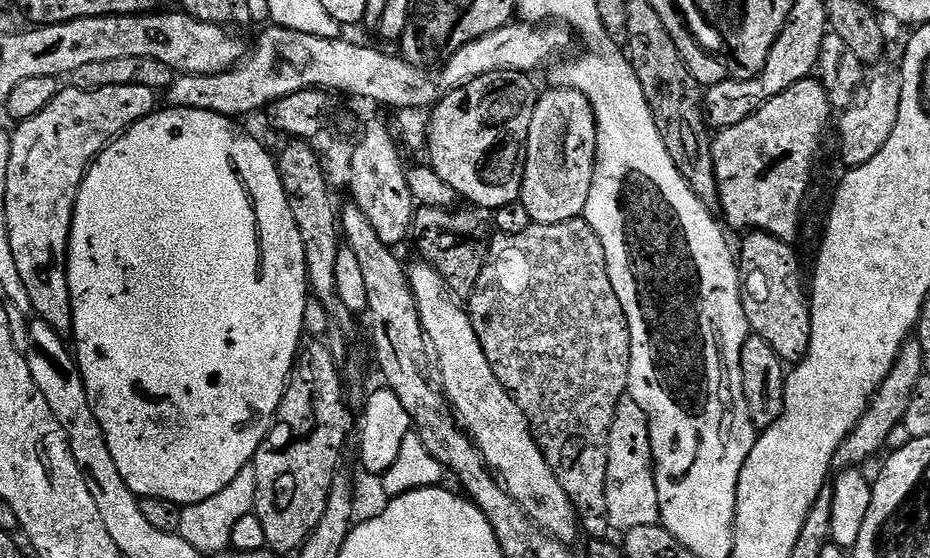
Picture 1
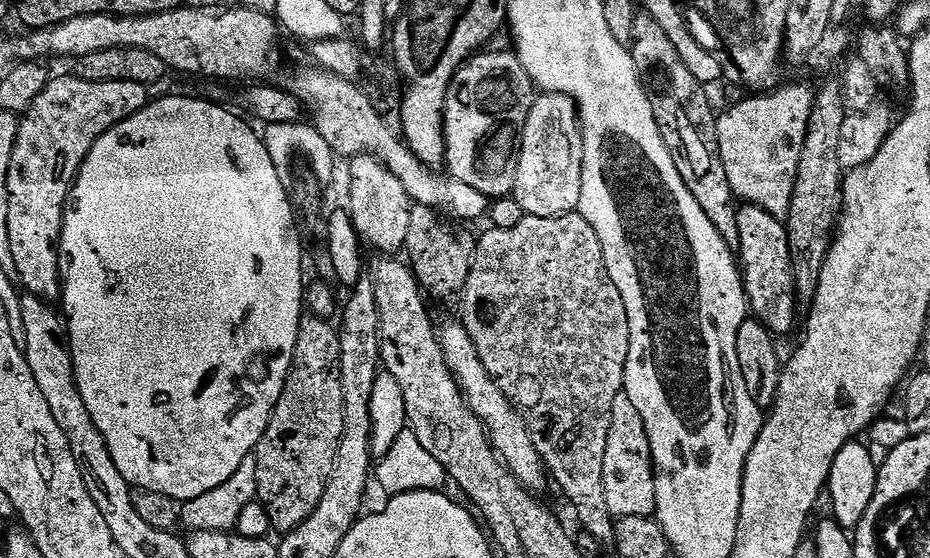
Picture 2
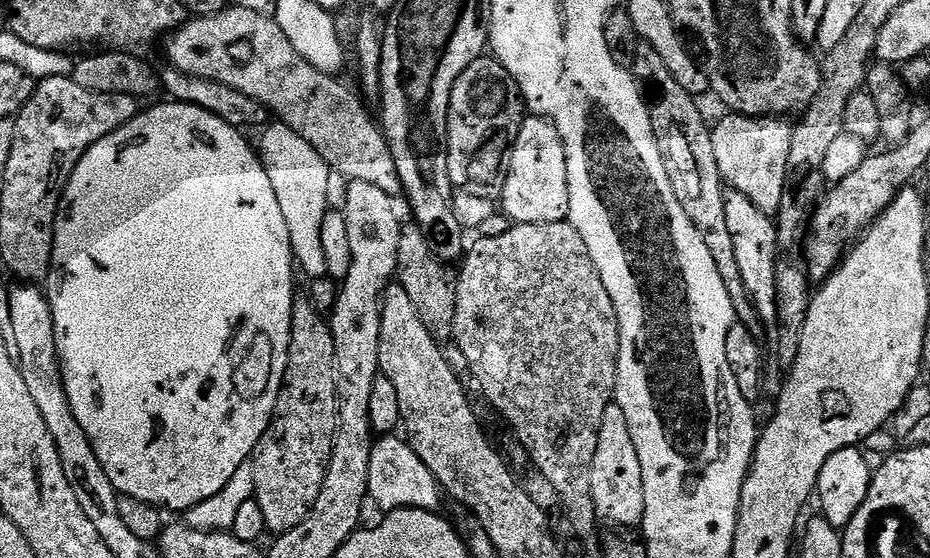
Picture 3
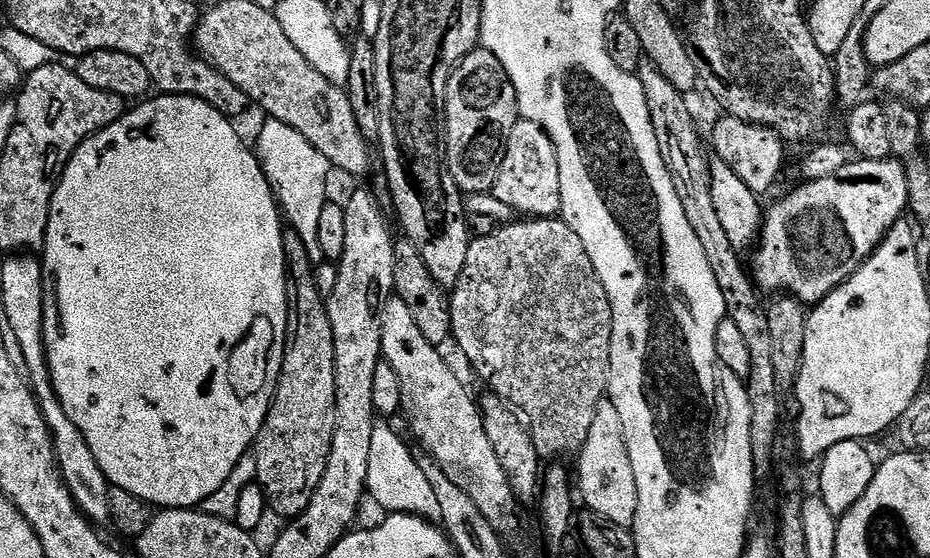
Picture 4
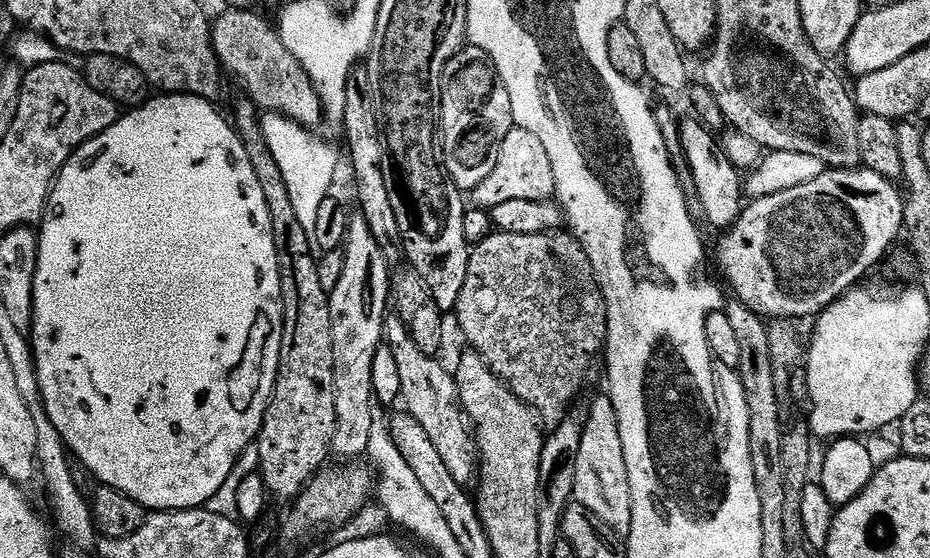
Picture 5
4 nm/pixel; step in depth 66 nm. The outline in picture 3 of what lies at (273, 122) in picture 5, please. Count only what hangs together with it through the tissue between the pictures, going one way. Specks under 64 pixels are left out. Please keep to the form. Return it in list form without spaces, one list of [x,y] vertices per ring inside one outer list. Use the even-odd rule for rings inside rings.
[[[283,122],[269,123],[264,132],[264,137],[258,143],[258,155],[264,162],[266,174],[270,174],[270,182],[274,186],[274,194],[278,194],[278,204],[282,206],[282,218],[286,218],[286,226],[290,230],[290,242],[295,263],[308,276],[328,276],[326,266],[326,253],[322,250],[322,218],[329,212],[328,204],[328,175],[330,169],[327,162],[320,157],[319,152],[303,140],[298,133],[289,129]]]

